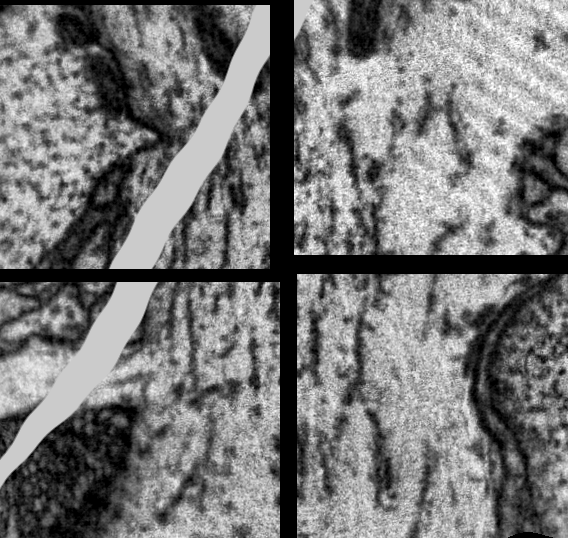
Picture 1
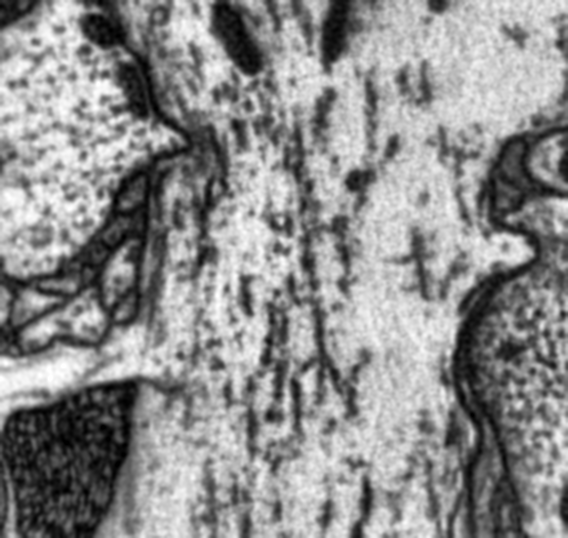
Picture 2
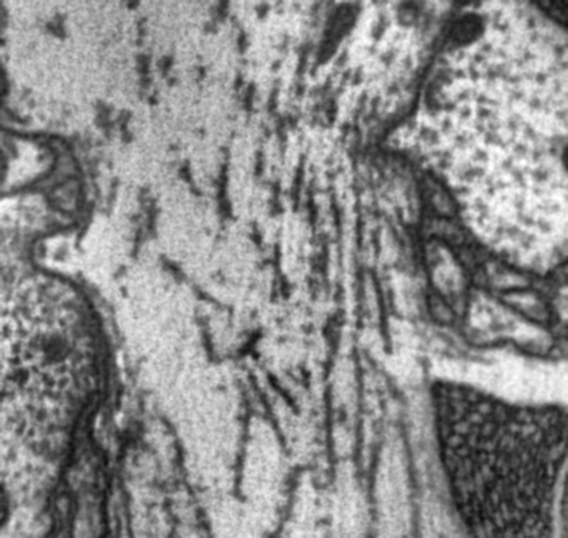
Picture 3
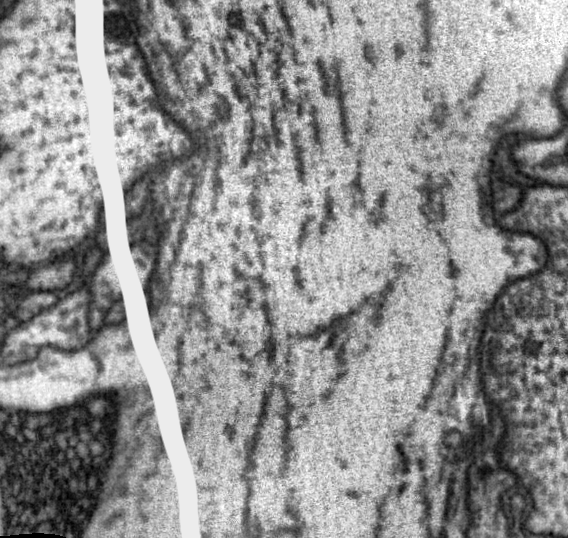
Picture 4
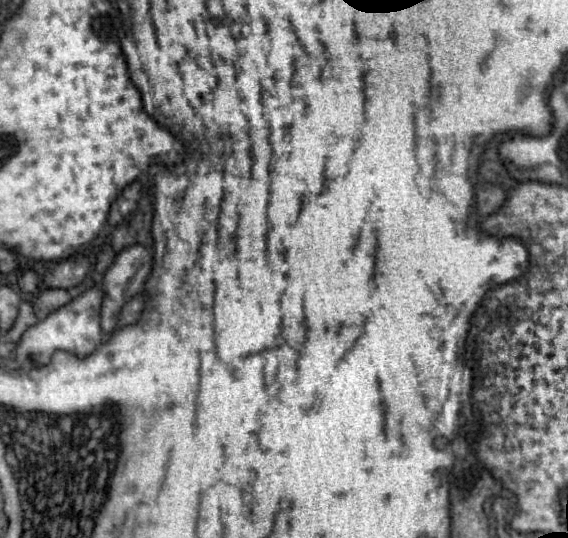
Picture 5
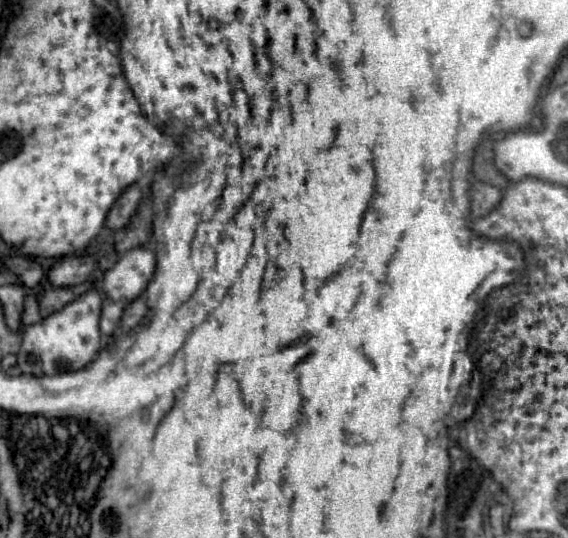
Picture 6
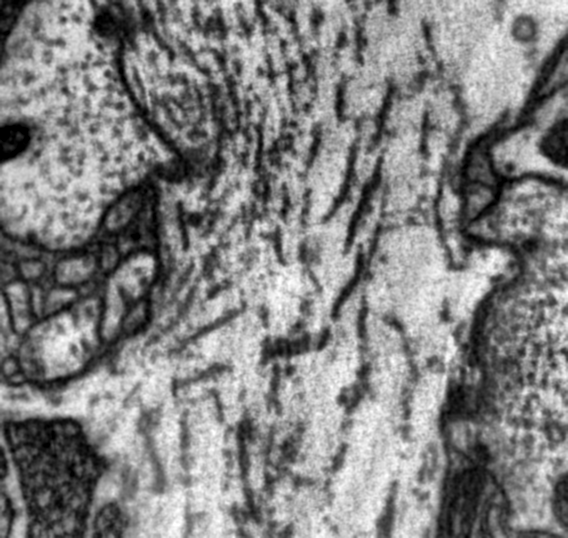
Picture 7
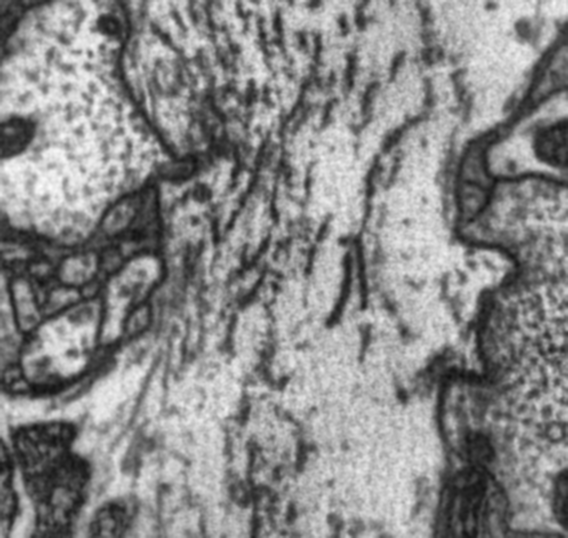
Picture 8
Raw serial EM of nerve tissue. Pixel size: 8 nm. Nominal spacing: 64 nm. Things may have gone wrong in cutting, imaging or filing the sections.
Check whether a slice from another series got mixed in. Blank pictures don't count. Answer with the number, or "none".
none

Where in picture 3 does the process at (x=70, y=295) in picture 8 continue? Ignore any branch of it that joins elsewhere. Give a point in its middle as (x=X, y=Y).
(x=529, y=302)

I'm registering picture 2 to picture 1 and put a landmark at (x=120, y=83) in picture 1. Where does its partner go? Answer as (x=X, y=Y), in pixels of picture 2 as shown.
(x=146, y=85)

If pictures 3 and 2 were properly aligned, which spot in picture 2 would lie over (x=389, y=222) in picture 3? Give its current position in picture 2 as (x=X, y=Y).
(x=178, y=222)

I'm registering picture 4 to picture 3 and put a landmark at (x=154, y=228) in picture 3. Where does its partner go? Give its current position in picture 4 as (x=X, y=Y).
(x=427, y=226)

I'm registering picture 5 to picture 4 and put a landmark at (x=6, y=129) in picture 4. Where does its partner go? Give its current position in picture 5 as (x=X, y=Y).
(x=18, y=128)

